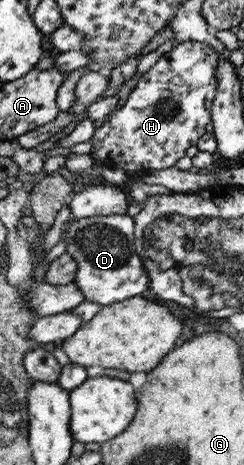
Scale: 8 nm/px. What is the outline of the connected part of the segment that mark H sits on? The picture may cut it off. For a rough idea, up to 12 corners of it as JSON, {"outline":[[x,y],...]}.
{"outline":[[186,41],[90,139],[130,174],[175,166],[212,121],[217,53]]}

